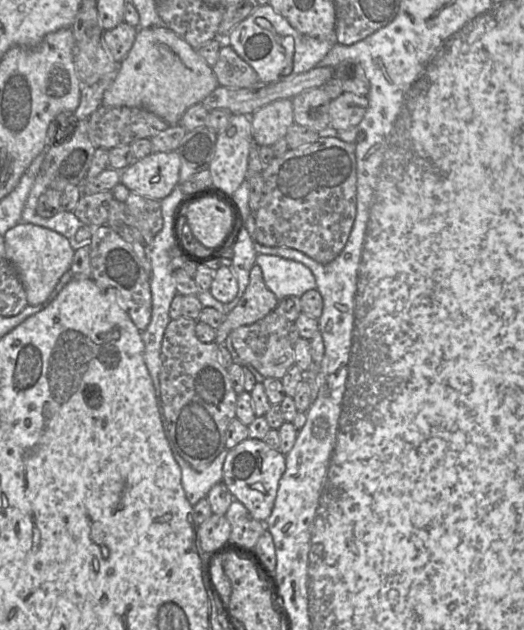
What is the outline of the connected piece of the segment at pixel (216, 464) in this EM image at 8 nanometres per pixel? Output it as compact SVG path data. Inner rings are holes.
M224 449L212 462L202 471L193 469L177 451L172 451L182 473L182 487L189 503L194 506L202 498L207 498L211 488L223 480L223 467L228 451Z

